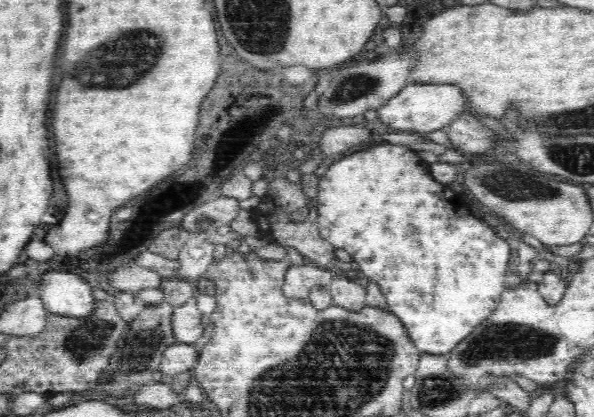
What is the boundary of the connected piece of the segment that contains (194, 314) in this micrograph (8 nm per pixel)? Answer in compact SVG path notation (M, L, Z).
M196 296L173 309L171 327L178 343L194 344L202 338L207 317L197 307Z

